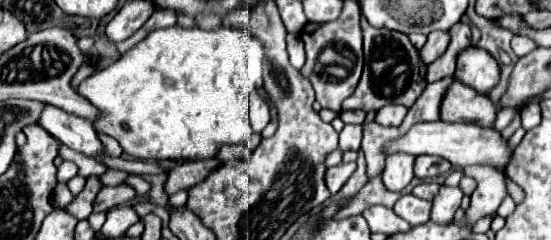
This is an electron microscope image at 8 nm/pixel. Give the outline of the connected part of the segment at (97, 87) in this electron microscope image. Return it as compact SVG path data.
M157 29L135 49L121 55L119 61L97 69L77 87L77 93L99 111L93 119L95 133L117 139L123 153L133 159L207 161L217 157L223 145L245 145L249 141L253 133L249 125L249 95L261 77L261 59L263 47L243 29Z

